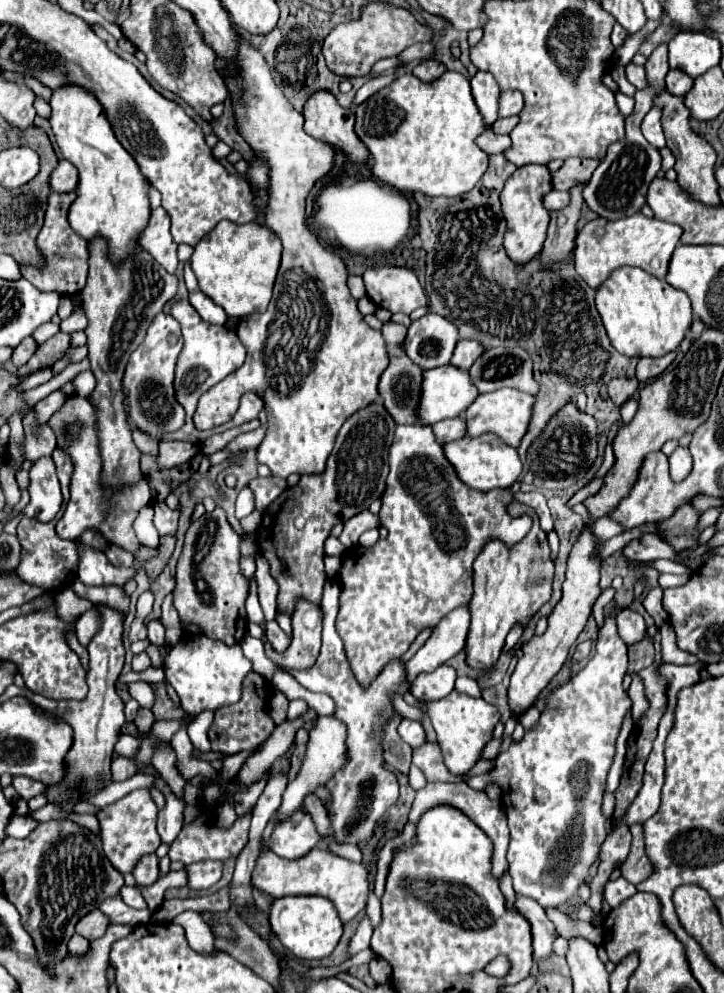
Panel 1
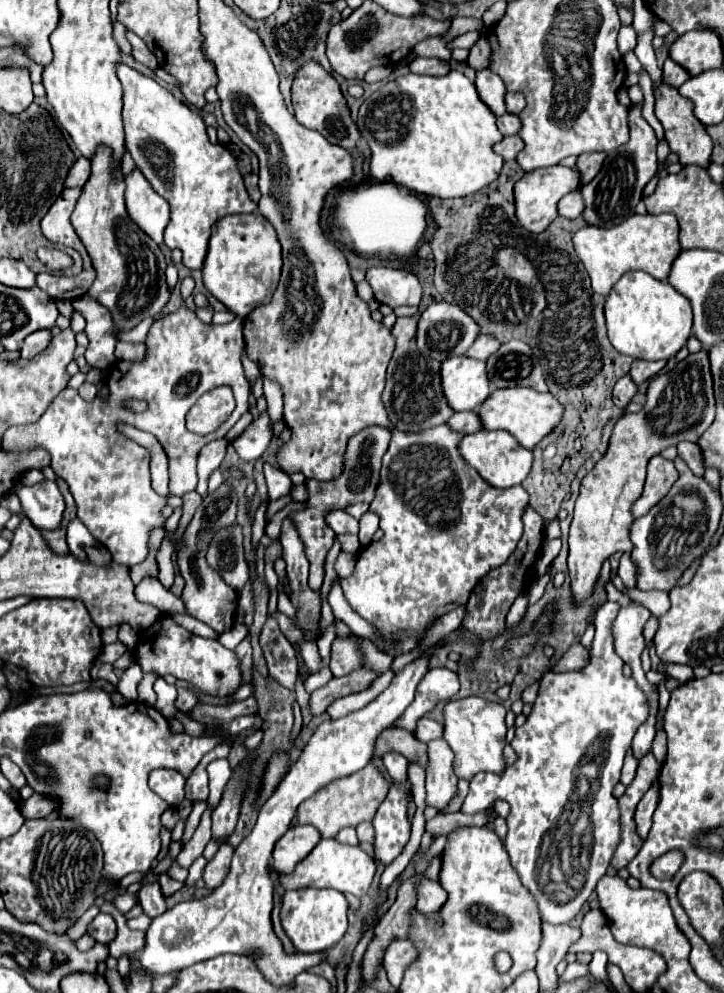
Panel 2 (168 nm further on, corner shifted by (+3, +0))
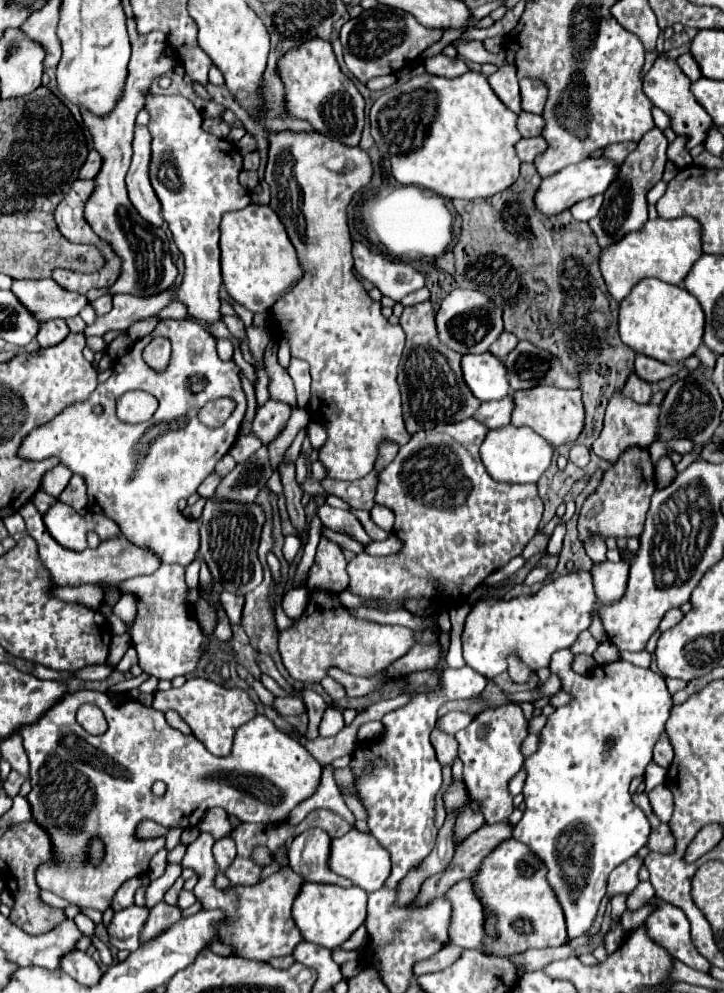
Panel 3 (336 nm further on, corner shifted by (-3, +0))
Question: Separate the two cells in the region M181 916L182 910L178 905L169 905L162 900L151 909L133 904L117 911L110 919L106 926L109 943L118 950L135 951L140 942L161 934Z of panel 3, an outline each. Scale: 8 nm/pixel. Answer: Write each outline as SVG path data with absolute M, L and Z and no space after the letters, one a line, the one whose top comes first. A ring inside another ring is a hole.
M159 901L157 905L149 909L148 919L145 921L140 933L140 942L153 939L153 936L161 934L166 927L173 926L181 919L182 910L178 905L169 905L165 901Z
M135 904L114 913L106 926L109 943L118 950L135 951L139 948L140 933L148 916L148 907Z

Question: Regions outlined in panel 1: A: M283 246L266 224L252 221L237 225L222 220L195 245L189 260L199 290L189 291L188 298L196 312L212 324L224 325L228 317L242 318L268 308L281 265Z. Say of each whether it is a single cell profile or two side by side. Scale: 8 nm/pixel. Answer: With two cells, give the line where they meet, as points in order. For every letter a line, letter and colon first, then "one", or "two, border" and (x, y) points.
A: two, border (199, 290), (209, 296), (229, 316)

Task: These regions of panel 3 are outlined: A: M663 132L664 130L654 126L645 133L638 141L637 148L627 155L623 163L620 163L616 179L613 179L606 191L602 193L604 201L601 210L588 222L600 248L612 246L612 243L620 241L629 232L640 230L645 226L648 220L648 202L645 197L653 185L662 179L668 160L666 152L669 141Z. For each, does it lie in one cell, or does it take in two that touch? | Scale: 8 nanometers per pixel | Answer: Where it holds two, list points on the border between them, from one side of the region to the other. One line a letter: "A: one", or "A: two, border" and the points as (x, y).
A: one

